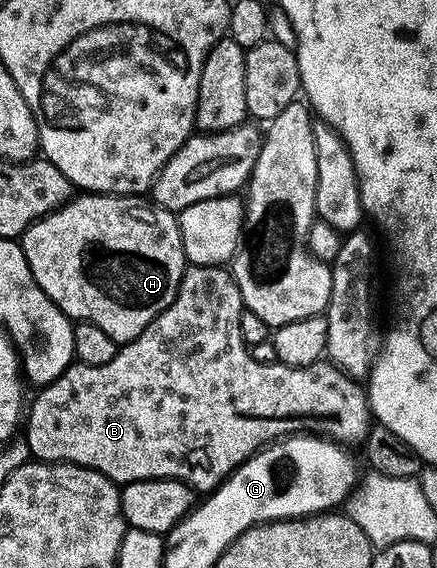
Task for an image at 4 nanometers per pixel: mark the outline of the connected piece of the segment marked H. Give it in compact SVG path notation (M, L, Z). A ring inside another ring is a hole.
M138 195L75 196L22 233L24 258L39 288L78 323L100 327L115 343L135 341L172 304L188 262L177 216Z

